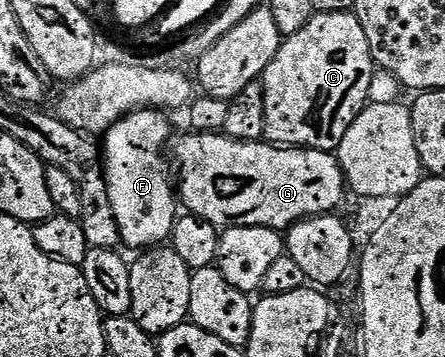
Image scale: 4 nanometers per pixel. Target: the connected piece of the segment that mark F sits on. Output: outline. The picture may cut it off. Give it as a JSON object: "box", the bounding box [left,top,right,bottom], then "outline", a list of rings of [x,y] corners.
{"box":[101,107,181,251],"outline":[[[154,107],[137,109],[127,117],[119,120],[113,128],[108,129],[101,149],[105,154],[105,172],[107,174],[107,190],[113,207],[115,218],[119,223],[119,236],[136,251],[152,250],[156,246],[172,240],[175,225],[181,218],[181,200],[177,192],[176,182],[171,182],[171,173],[167,170],[167,161],[163,158],[163,148],[171,137],[171,121],[166,112]]]}

